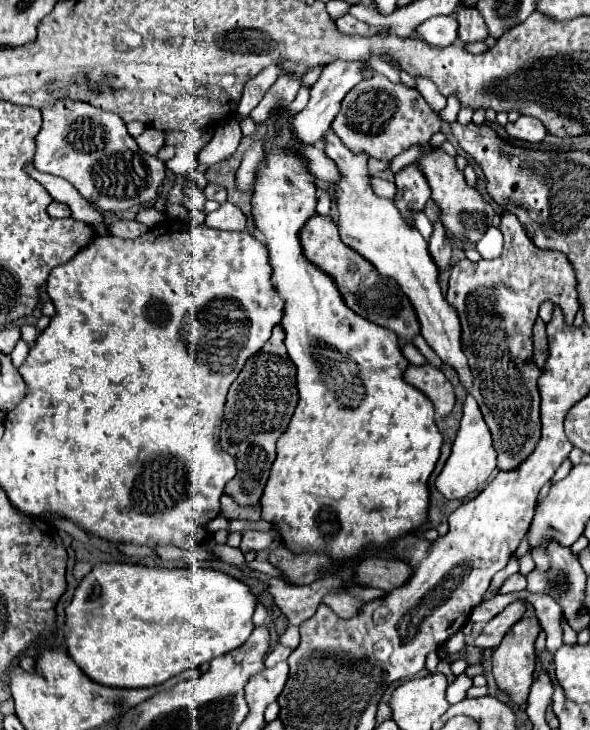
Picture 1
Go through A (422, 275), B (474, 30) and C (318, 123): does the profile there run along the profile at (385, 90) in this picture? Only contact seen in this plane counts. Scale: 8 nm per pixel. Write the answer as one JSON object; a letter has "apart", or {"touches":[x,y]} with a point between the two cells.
{"A":{"touches":[347,145]},"B":"apart","C":{"touches":[344,96]}}

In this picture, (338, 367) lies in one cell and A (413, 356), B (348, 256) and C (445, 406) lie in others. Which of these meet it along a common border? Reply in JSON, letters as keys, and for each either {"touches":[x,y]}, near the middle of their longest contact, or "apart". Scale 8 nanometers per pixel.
{"A":{"touches":[403,354]},"B":{"touches":[339,289]},"C":{"touches":[419,390]}}

